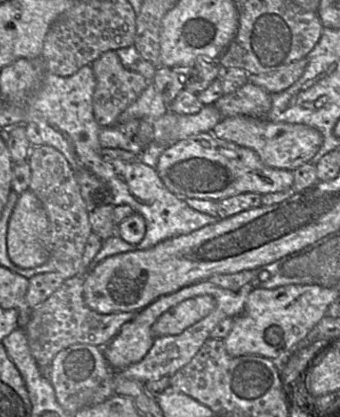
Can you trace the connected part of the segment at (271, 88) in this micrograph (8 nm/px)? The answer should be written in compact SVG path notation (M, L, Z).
M306 57L270 73L250 75L249 81L270 94L279 93L293 85L304 73L307 66Z

